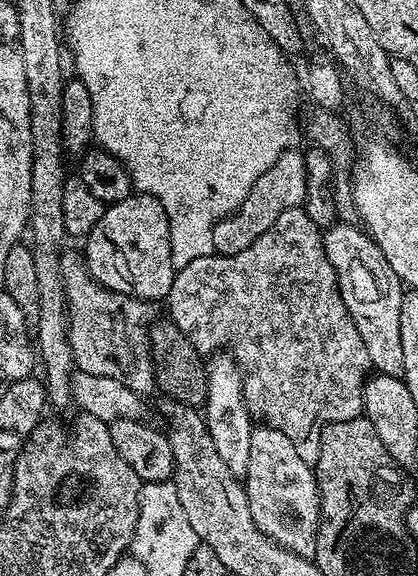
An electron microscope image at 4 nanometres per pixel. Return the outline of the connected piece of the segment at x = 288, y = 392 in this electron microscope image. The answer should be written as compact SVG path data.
M303 206L286 209L286 213L282 213L278 217L278 221L274 221L274 225L270 225L270 229L266 229L266 233L262 233L262 237L258 237L258 241L254 241L254 245L250 245L250 249L242 249L242 253L234 253L233 255L213 253L198 257L197 260L190 261L190 265L179 268L166 300L169 311L167 314L170 319L176 323L178 329L182 330L204 357L211 356L213 353L228 347L232 347L228 349L233 356L240 357L240 354L243 353L244 343L240 340L239 333L236 332L236 303L242 310L252 314L252 363L248 359L241 358L239 360L240 369L244 372L244 399L248 402L248 410L257 420L286 433L286 437L290 437L294 449L298 449L298 457L302 457L302 461L314 465L318 461L318 453L320 452L320 432L334 421L361 418L364 409L364 385L369 378L372 361L354 321L348 315L344 299L340 295L336 269L331 264L330 257L327 256L324 248L322 228L308 216L307 210Z

